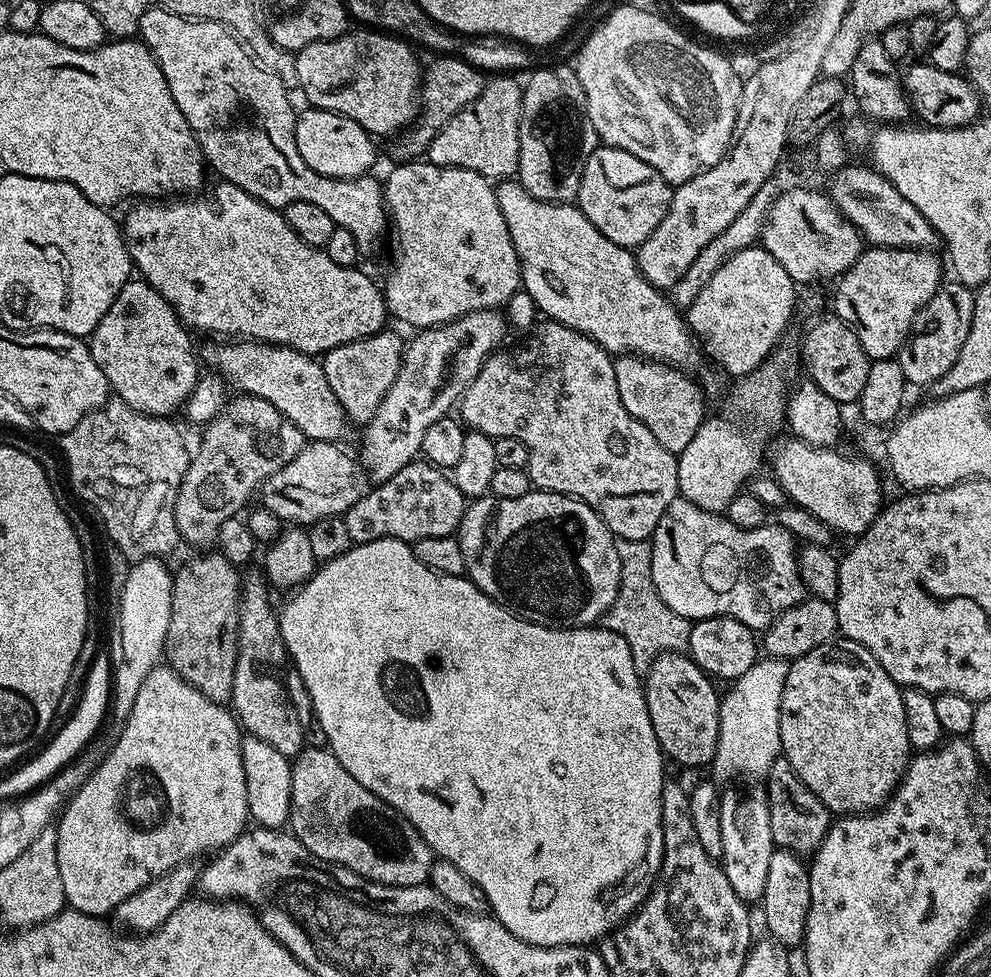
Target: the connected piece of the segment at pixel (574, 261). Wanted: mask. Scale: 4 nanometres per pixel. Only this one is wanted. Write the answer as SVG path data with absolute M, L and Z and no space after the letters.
M516 178L499 181L495 190L498 210L502 210L502 218L506 218L514 250L520 259L523 291L530 294L537 309L547 319L557 320L562 326L586 334L609 354L639 354L646 360L681 370L693 370L699 366L702 352L693 332L686 326L681 309L644 277L629 249L610 242L610 238L606 238L606 234L602 234L575 203L542 202L530 195Z

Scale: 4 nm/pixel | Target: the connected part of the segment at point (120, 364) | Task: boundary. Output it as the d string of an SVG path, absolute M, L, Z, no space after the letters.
M132 278L122 286L118 298L110 302L110 310L102 314L102 322L98 322L98 326L92 331L90 347L94 362L98 362L102 374L106 374L109 389L119 399L145 416L168 418L173 415L171 412L179 413L188 403L190 394L202 375L197 349L196 352L192 349L192 340L188 335L189 329L181 322L170 302L162 298L162 294L158 294L158 290L154 290L147 280Z

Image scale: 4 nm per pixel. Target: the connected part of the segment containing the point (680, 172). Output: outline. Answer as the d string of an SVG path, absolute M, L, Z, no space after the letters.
M632 5L626 9L618 7L616 16L603 27L593 27L588 36L588 41L580 48L580 53L576 56L574 67L578 74L578 82L582 82L582 90L586 94L586 111L590 122L594 126L597 137L607 147L626 150L626 154L634 154L634 158L642 158L646 166L654 166L662 178L673 186L679 186L690 182L698 174L702 174L710 166L714 166L722 159L728 149L728 144L732 141L732 135L736 129L736 119L738 118L738 106L740 105L740 95L744 92L742 76L736 73L736 68L720 52L715 52L712 48L703 48L700 44L695 44L688 36L683 36L671 19L663 16L656 16L654 13L645 11L633 11Z

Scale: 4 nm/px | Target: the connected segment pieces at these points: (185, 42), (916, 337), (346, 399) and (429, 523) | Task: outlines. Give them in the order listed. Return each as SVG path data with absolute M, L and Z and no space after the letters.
M148 8L140 15L138 36L154 54L166 78L166 86L170 86L170 94L174 94L178 110L182 110L182 118L190 122L190 130L200 143L207 167L211 171L213 168L221 181L246 190L246 194L255 200L261 200L277 210L283 210L290 202L299 200L314 202L314 206L322 206L322 210L334 218L337 228L350 230L350 234L354 234L354 242L358 242L361 250L374 247L383 236L385 239L390 228L390 217L381 181L376 181L372 174L355 176L352 180L335 180L310 170L310 166L302 162L302 154L298 154L298 112L292 109L292 100L284 89L287 88L285 81L255 64L248 49L223 24L217 20L193 20L167 12L165 8Z
M959 282L941 283L940 289L918 310L908 331L908 338L901 346L898 359L902 366L902 374L909 385L933 384L950 366L954 366L954 358L958 358L958 350L962 350L962 342L966 342L966 334L970 334L970 322L974 318L973 289Z
M385 330L337 348L331 348L330 351L323 353L322 363L326 382L330 382L330 390L334 390L334 394L338 394L338 402L342 404L342 410L353 425L363 426L368 423L370 418L374 418L374 410L378 410L386 390L390 390L390 386L394 386L394 378L398 378L405 343L405 337L402 338L391 330Z
M423 458L411 460L394 478L377 483L357 504L350 506L343 518L348 523L353 545L375 540L415 542L422 538L442 538L459 529L466 498L454 486L451 475L435 468Z

